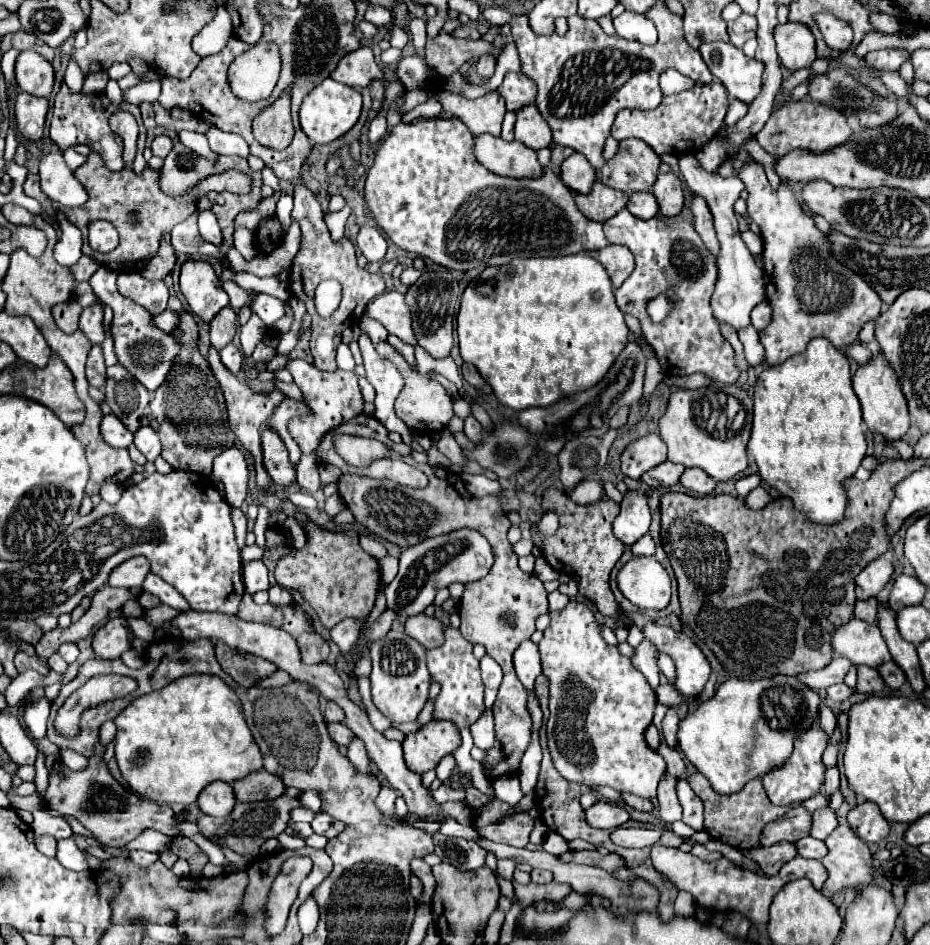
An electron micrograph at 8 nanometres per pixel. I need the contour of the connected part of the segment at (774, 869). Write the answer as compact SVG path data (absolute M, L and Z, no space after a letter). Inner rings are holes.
M780 842L768 848L758 848L758 850L748 850L744 852L744 856L752 858L764 874L774 876L778 874L778 870L782 868L782 864L786 864L788 860L792 860L796 856L796 846L790 842Z

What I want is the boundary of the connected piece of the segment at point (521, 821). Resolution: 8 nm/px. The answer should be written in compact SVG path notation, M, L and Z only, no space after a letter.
M510 814L490 826L484 826L484 828L474 826L474 830L480 836L494 840L494 842L510 844L516 848L524 848L528 844L532 828L534 828L534 820L530 818L530 814Z

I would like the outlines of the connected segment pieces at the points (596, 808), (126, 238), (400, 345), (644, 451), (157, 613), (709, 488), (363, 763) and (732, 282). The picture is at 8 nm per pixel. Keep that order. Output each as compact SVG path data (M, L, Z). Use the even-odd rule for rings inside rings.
M598 800L594 806L586 810L586 820L592 828L620 828L630 820L630 814L616 804L610 804L606 800Z
M119 109L110 117L109 125L114 134L122 138L124 170L122 172L108 170L104 160L98 154L92 152L88 156L88 162L78 168L78 180L84 184L84 188L88 188L86 204L78 206L78 208L62 208L58 202L52 202L52 206L56 210L60 210L74 226L78 224L78 228L82 230L82 234L84 234L82 254L94 258L98 264L108 266L114 272L142 272L144 266L156 256L158 246L160 246L160 236L164 232L170 232L178 222L186 220L190 214L194 214L198 196L210 192L210 188L222 188L222 190L228 190L228 192L250 192L250 188L252 188L252 178L250 176L246 176L246 174L242 174L238 170L226 170L222 174L214 174L214 176L204 178L202 182L198 182L192 190L188 190L182 196L176 196L176 198L166 196L158 188L158 176L160 176L158 170L144 170L142 174L134 174L131 169L137 152L139 134L135 118L129 112ZM134 214L138 216L138 224L132 224ZM92 218L110 220L116 226L116 230L120 232L120 244L110 254L96 252L96 250L92 250L88 246L88 242L86 242L88 228L86 226L92 222Z
M388 336L388 342L406 358L406 362L410 364L410 368L414 370L414 372L418 372L416 370L416 360L414 360L414 348L412 346L408 346L408 344L404 344L402 340L398 340L396 336Z
M646 434L630 442L620 454L620 470L624 476L640 480L644 472L666 460L666 444L658 434Z
M160 604L160 606L154 606L154 608L146 610L146 612L144 612L144 620L148 620L148 622L156 628L158 624L162 624L162 622L166 622L166 620L172 620L176 614L178 614L178 610Z
M686 468L680 478L680 484L698 494L712 494L716 488L716 480L710 478L702 468Z
M354 738L352 744L348 746L346 756L350 758L350 762L352 762L360 772L364 772L364 774L372 774L372 770L370 770L370 766L368 766L368 754L366 754L366 748L364 748L362 740Z
M682 154L680 156L680 170L684 174L684 180L688 188L702 196L714 216L714 228L720 240L720 254L718 254L718 280L716 288L712 294L712 312L718 322L728 322L734 328L742 328L750 324L750 312L756 304L766 300L766 290L764 290L764 274L762 268L756 266L754 256L748 252L744 246L740 232L738 232L738 220L734 214L734 202L740 198L740 192L744 190L744 184L738 176L732 178L722 178L718 174L706 172L696 156L692 154Z

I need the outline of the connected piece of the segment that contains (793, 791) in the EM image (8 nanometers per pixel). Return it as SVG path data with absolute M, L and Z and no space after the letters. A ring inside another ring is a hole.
M820 722L814 724L814 728L808 728L806 732L802 732L802 736L798 736L798 740L794 740L792 756L782 766L778 766L778 768L766 772L766 776L762 776L764 790L772 804L792 806L792 804L800 804L820 792L820 788L824 784L822 754L824 754L826 744L828 744L828 734L820 728Z

